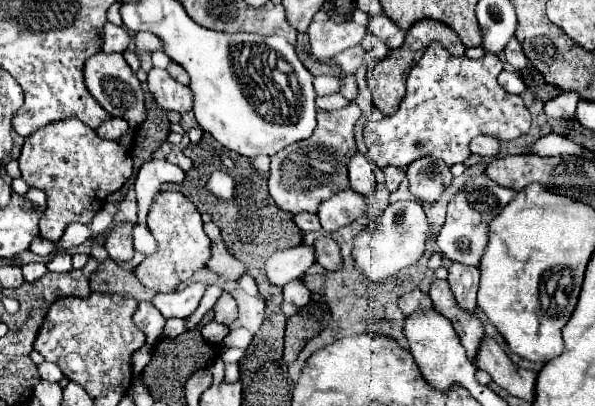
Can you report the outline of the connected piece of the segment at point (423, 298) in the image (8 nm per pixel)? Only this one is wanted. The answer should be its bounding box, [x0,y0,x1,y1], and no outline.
[397,289,431,315]

